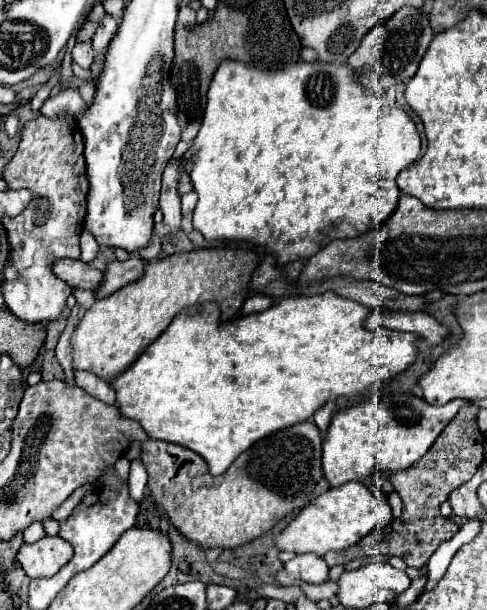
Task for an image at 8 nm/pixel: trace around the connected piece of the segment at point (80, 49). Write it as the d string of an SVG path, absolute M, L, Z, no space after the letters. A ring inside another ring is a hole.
M76 42L76 46L72 48L72 58L82 66L82 68L90 68L94 62L94 52L92 52L92 44L90 42Z

